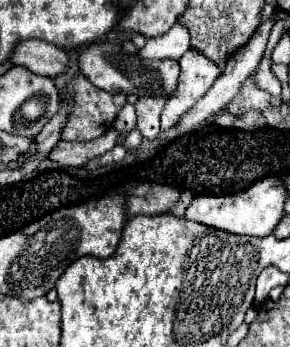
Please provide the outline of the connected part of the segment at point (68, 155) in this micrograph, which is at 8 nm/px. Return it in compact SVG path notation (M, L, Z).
M115 129L105 131L99 139L89 141L89 143L77 143L77 141L59 141L51 151L49 151L49 159L65 165L65 167L81 167L83 163L87 163L89 159L97 159L99 155L103 155L105 151L113 149L115 143L119 141L119 135Z

